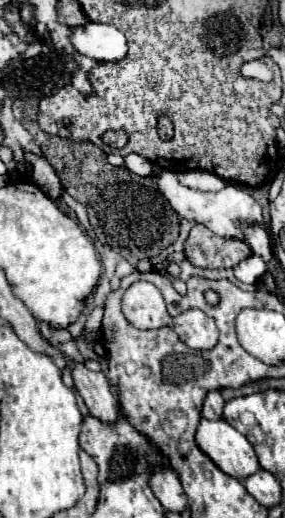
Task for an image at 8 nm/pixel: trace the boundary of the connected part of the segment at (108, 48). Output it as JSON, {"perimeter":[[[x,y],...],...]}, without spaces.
{"perimeter":[[[87,23],[85,27],[75,27],[73,31],[73,47],[99,63],[105,61],[121,61],[127,57],[129,43],[127,37],[113,25],[105,23]]]}

